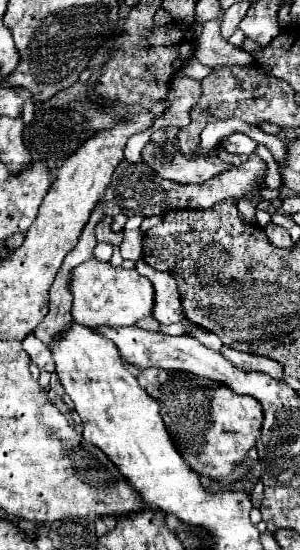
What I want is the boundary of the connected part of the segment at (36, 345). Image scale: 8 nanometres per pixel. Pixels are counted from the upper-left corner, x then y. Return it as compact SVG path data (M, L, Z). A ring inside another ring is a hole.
M31 333L25 341L23 341L23 349L27 351L27 355L31 357L33 363L43 363L43 361L51 361L51 351L45 349L45 345Z

